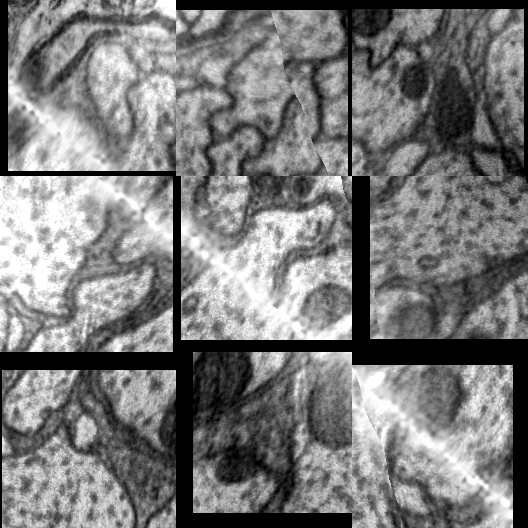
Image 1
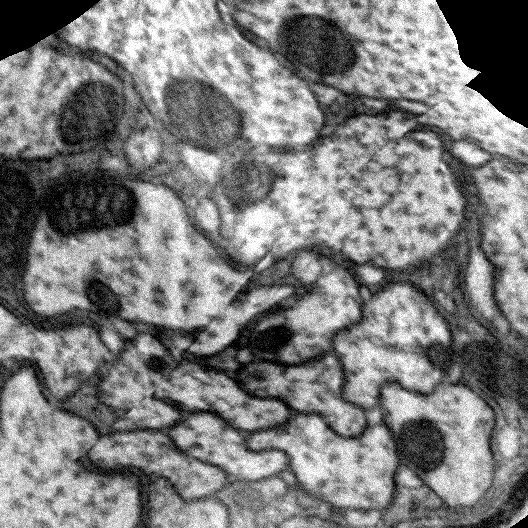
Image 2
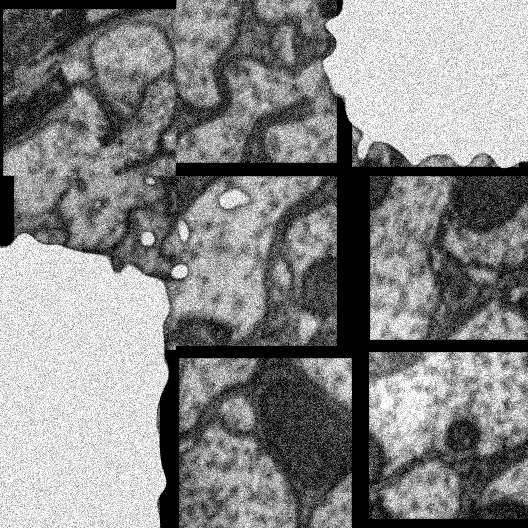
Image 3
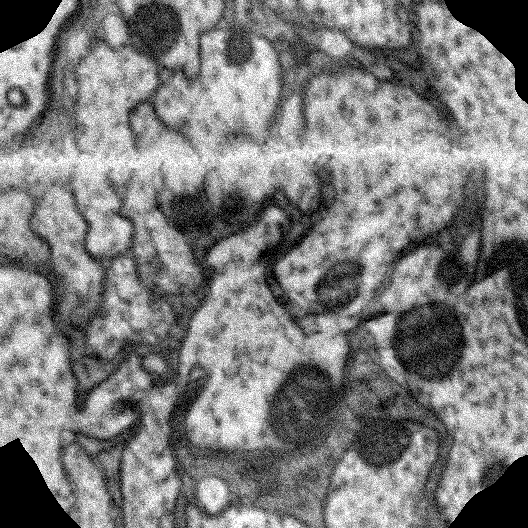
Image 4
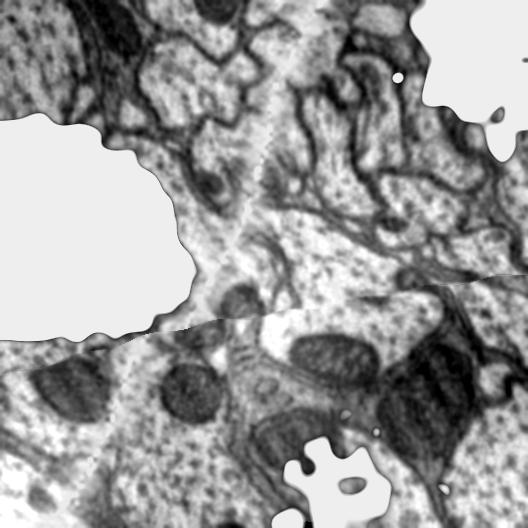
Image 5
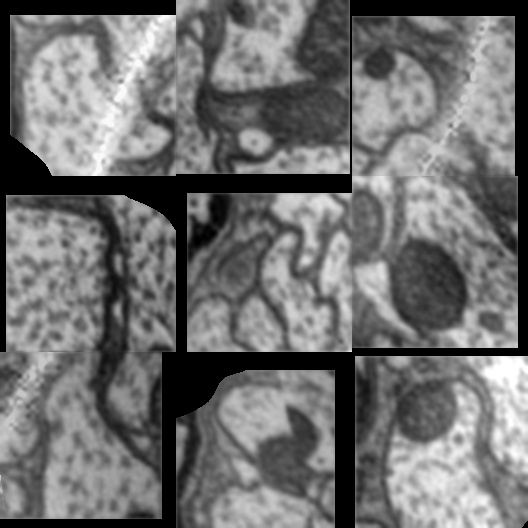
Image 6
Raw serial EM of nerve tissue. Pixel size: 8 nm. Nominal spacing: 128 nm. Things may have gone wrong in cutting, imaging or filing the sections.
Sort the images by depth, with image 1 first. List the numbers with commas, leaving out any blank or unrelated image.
1, 4, 6, 2, 5, 3

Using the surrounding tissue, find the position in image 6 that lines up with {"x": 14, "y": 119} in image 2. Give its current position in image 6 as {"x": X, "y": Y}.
{"x": 413, "y": 484}

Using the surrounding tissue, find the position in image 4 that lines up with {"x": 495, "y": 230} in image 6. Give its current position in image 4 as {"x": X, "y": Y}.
{"x": 513, "y": 300}

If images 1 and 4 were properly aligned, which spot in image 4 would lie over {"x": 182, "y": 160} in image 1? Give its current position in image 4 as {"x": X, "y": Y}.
{"x": 105, "y": 230}

